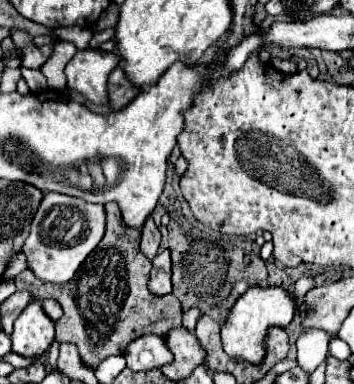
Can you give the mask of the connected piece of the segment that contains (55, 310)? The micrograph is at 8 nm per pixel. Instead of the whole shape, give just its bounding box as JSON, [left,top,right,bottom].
[42,299,62,321]

